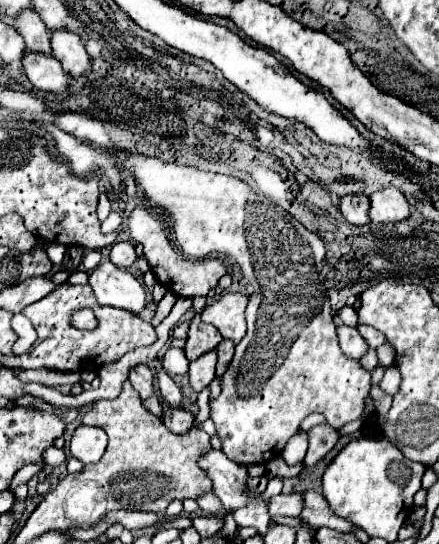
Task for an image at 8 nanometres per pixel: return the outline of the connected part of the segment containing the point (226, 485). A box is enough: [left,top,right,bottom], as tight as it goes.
[200,451,260,511]

